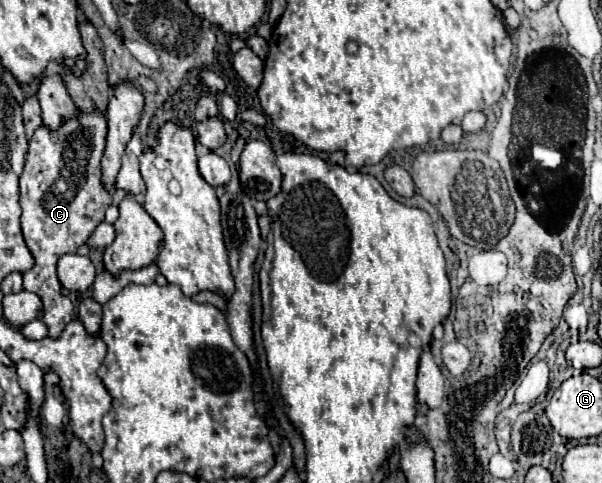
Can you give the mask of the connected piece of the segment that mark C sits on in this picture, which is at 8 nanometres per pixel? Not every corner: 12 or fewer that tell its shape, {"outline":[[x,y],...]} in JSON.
{"outline":[[106,114],[32,134],[20,176],[24,290],[50,338],[74,320],[56,262],[104,220]]}

